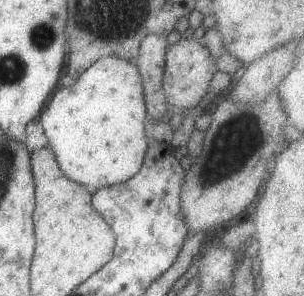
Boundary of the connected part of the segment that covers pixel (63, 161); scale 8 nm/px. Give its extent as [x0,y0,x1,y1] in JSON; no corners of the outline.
[37,57,148,192]

